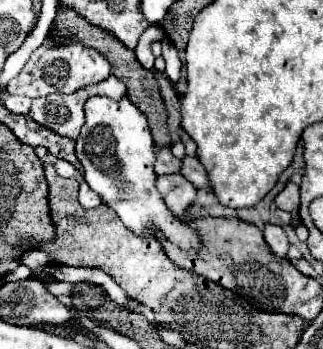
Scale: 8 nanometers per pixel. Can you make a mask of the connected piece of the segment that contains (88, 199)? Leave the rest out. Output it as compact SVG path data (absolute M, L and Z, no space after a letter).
M82 181L80 183L80 205L84 207L84 209L94 209L94 207L98 207L102 203L102 199L98 197L98 193L94 193L92 189L90 189L90 185L86 183L86 181Z

